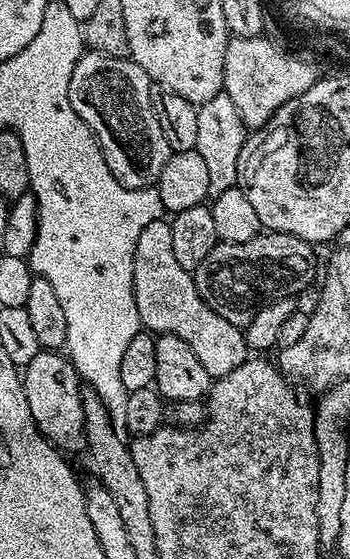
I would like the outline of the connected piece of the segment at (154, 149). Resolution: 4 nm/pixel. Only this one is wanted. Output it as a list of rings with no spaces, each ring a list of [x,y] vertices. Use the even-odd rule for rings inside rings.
[[[83,52],[72,71],[68,95],[76,115],[84,119],[94,132],[112,175],[129,189],[149,189],[157,186],[160,171],[171,151],[156,123],[150,102],[152,82],[133,59],[105,57],[99,53]]]

